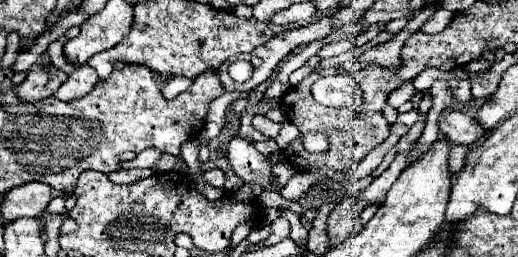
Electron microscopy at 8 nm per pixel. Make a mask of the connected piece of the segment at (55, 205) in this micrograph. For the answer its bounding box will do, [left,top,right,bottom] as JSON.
[44,193,69,216]

